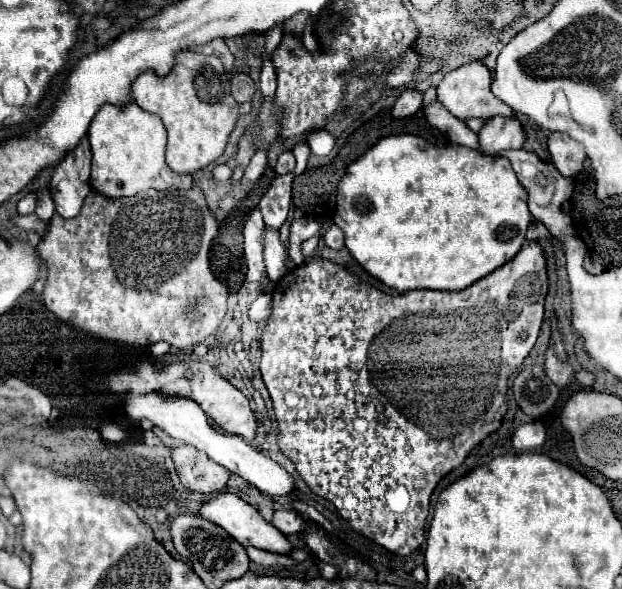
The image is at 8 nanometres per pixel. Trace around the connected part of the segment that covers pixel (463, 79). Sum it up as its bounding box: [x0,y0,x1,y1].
[436,62,516,120]

